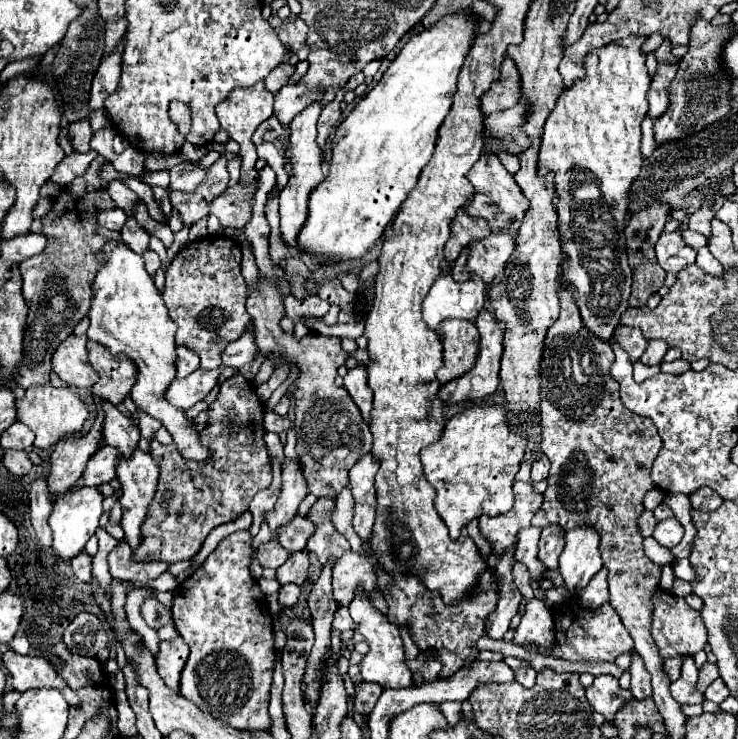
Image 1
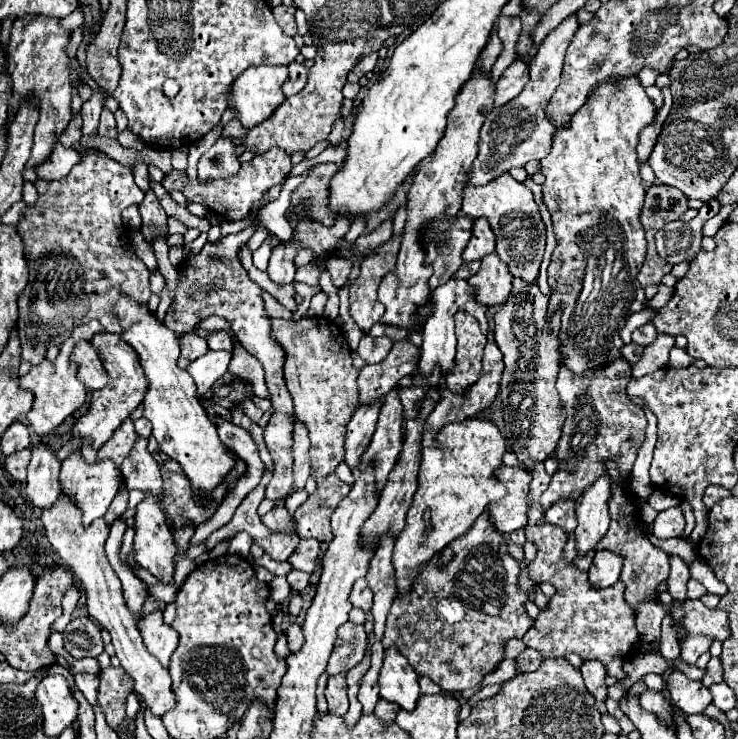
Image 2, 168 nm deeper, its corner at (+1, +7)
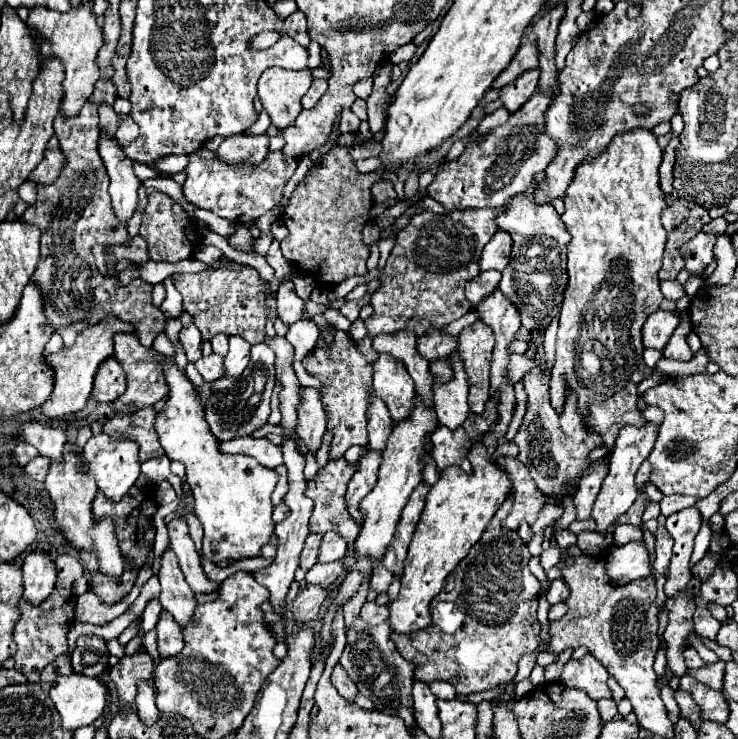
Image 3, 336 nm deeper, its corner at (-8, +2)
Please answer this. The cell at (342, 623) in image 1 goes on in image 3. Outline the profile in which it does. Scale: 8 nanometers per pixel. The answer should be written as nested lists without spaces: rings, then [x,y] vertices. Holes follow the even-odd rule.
[[[378,565],[378,569],[374,569],[374,577],[370,577],[370,589],[374,589],[376,593],[386,593],[390,583],[392,583],[390,571],[384,569],[384,565]]]

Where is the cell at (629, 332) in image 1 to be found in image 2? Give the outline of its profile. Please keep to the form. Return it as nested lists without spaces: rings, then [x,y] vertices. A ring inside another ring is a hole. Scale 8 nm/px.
[[[645,324],[641,328],[637,328],[633,334],[631,334],[633,342],[639,344],[639,346],[649,346],[655,338],[657,338],[657,330],[653,324]]]

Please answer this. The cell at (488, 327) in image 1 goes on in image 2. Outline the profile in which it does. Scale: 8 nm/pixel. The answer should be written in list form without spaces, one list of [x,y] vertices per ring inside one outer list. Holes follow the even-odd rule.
[[[493,332],[487,334],[487,346],[485,346],[485,356],[483,356],[483,370],[481,370],[481,378],[473,384],[473,388],[467,390],[465,396],[461,394],[453,394],[447,388],[441,388],[443,400],[439,404],[435,404],[435,410],[431,412],[431,416],[425,420],[425,432],[423,432],[423,446],[437,446],[435,442],[435,434],[445,426],[445,424],[453,424],[453,422],[463,422],[467,418],[475,418],[479,412],[483,412],[485,408],[489,408],[499,392],[499,382],[501,382],[501,374],[503,374],[503,356],[501,350],[495,344]]]

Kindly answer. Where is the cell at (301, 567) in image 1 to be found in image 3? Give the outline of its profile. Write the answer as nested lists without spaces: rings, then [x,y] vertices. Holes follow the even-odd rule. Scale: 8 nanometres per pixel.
[[[328,531],[324,533],[322,537],[322,543],[320,543],[320,553],[318,553],[318,563],[334,563],[334,561],[340,561],[346,553],[346,541],[342,537],[338,537],[338,533],[334,531]]]

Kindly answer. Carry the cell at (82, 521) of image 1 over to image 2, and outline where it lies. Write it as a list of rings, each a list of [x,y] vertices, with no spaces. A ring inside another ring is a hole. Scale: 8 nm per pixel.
[[[73,452],[63,460],[61,490],[67,496],[71,496],[75,500],[75,504],[81,508],[85,524],[91,524],[95,518],[101,518],[107,512],[107,508],[109,508],[111,500],[115,498],[115,494],[119,492],[121,484],[123,484],[123,474],[113,464],[113,460],[101,460],[101,462],[87,464],[79,452]]]

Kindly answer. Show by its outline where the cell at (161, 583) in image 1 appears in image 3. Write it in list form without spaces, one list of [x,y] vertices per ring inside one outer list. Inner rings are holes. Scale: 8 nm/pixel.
[[[164,355],[160,367],[170,393],[164,409],[156,415],[154,429],[164,453],[172,461],[182,461],[186,467],[186,483],[192,487],[196,515],[204,527],[204,555],[210,561],[258,557],[260,547],[268,543],[274,531],[270,495],[278,481],[276,471],[258,465],[252,457],[222,453],[220,441],[206,423],[200,395],[186,371],[182,371],[170,355]]]

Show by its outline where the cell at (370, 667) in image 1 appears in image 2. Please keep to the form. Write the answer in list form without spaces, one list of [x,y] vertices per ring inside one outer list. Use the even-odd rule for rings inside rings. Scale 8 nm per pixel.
[[[397,648],[385,650],[383,658],[383,670],[379,676],[381,684],[381,698],[393,700],[403,710],[413,710],[417,704],[421,690],[419,690],[419,676],[413,672],[405,656],[399,654]]]

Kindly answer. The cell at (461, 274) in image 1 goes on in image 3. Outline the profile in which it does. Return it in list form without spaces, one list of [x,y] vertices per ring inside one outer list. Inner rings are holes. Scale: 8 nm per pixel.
[[[482,271],[478,277],[474,277],[474,281],[466,285],[466,299],[476,307],[476,303],[482,301],[482,297],[488,297],[488,293],[494,291],[498,283],[500,271]]]

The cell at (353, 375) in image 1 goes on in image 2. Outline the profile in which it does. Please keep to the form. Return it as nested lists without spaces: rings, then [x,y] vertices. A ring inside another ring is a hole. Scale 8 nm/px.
[[[381,402],[371,406],[359,406],[353,414],[353,420],[349,422],[347,434],[345,434],[345,464],[351,468],[351,472],[357,470],[357,464],[361,464],[361,456],[365,448],[369,448],[369,440],[375,432],[377,416],[379,416]]]

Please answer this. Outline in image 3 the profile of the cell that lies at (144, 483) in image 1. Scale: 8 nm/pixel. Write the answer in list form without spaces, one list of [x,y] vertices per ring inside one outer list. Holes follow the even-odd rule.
[[[168,545],[166,551],[162,553],[158,579],[162,585],[162,591],[158,597],[160,605],[168,613],[172,613],[172,617],[176,619],[176,623],[180,627],[184,627],[186,623],[192,621],[192,615],[196,609],[196,599],[194,599],[194,591],[190,589],[190,585],[184,579],[184,573],[178,565],[176,553],[172,551],[172,545]]]

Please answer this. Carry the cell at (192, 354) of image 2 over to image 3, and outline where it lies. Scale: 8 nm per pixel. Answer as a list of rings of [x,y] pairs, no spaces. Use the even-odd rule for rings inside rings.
[[[212,353],[212,355],[208,355],[208,357],[200,357],[196,363],[194,363],[194,367],[198,369],[198,373],[210,383],[210,381],[216,381],[216,379],[220,379],[220,375],[222,375],[222,357],[220,355],[216,355],[216,353]]]

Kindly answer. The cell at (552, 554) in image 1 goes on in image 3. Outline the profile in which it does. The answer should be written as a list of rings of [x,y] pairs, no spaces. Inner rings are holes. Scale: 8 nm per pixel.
[[[602,463],[578,483],[578,487],[574,491],[574,505],[576,505],[576,519],[578,521],[586,521],[590,517],[592,505],[596,501],[596,495],[600,491],[600,485],[602,485],[606,473],[608,473],[608,469]]]

